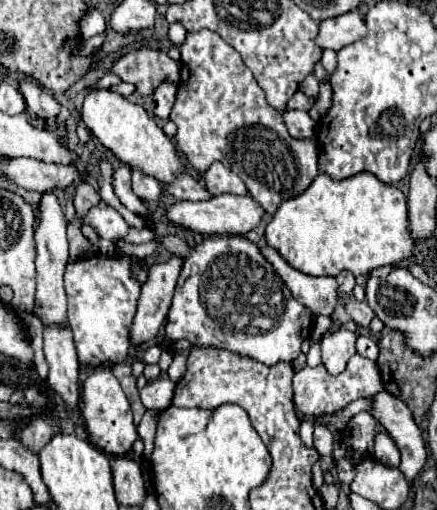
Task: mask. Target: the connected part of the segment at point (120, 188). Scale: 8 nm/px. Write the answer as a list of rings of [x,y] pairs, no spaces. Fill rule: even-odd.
[[[122,165],[114,171],[114,193],[126,209],[130,209],[132,213],[136,213],[140,217],[150,217],[152,215],[150,207],[146,207],[146,203],[138,195],[134,195],[134,191],[130,189],[128,169],[130,169],[128,165]]]

